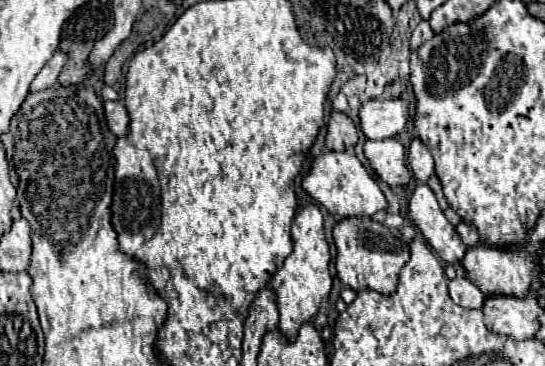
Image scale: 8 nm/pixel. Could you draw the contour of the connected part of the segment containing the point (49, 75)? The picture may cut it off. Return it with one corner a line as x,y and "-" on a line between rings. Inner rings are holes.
55,52
53,58
43,66
43,70
35,76
33,84
31,84
31,90
45,90
49,88
53,82
57,82
57,76
61,72
61,68
65,66
67,62
67,52

